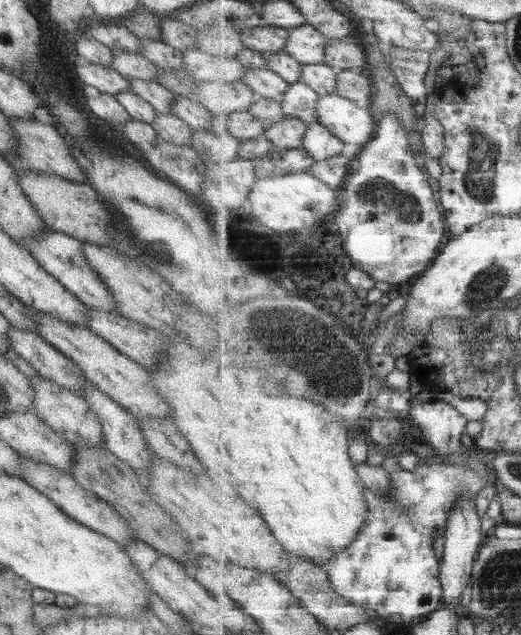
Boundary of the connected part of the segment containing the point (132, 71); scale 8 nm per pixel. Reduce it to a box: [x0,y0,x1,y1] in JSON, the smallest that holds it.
[111,50,159,81]

